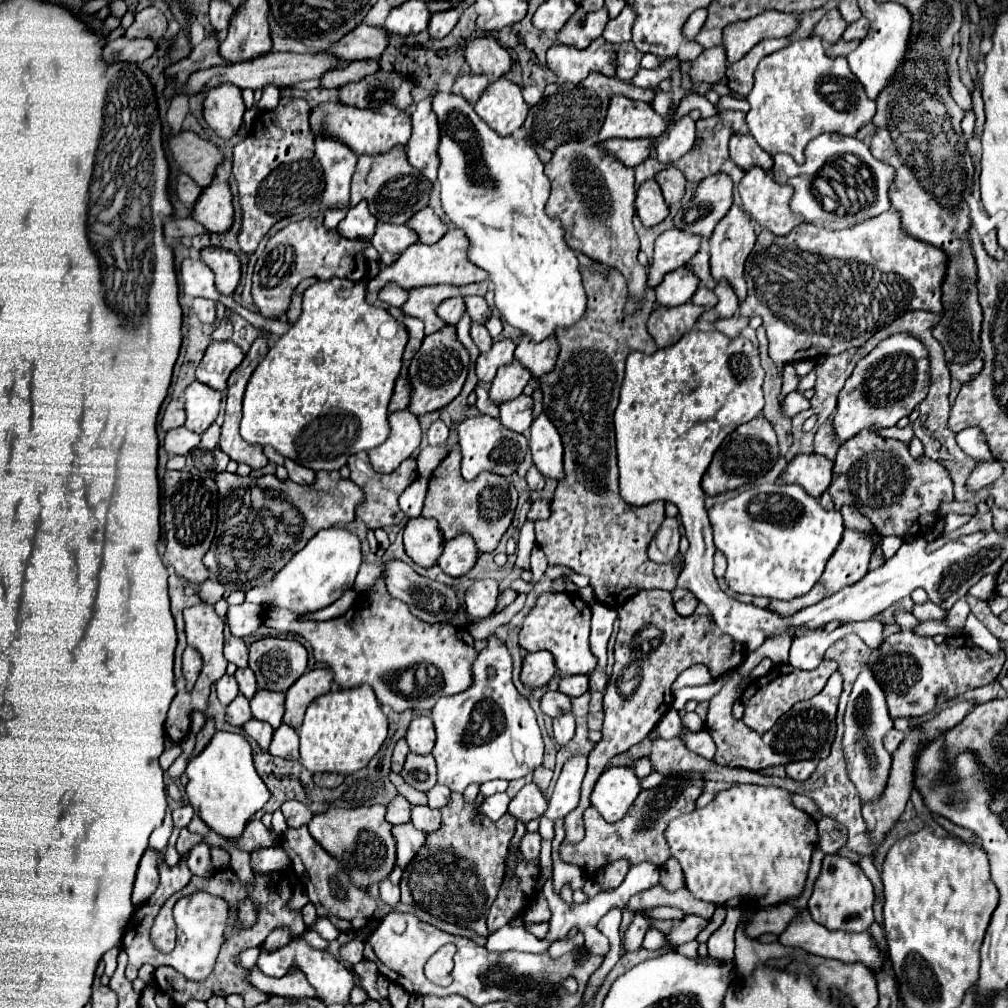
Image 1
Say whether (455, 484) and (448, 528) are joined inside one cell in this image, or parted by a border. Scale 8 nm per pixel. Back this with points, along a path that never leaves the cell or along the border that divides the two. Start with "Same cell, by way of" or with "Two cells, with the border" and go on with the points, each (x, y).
Same cell, by way of (458, 508)

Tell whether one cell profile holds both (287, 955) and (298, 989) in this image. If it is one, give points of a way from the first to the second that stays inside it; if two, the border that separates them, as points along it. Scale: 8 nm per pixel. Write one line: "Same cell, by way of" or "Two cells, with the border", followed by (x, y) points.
Two cells, with the border (257, 966), (265, 975), (277, 979), (281, 979), (281, 977), (290, 974)

